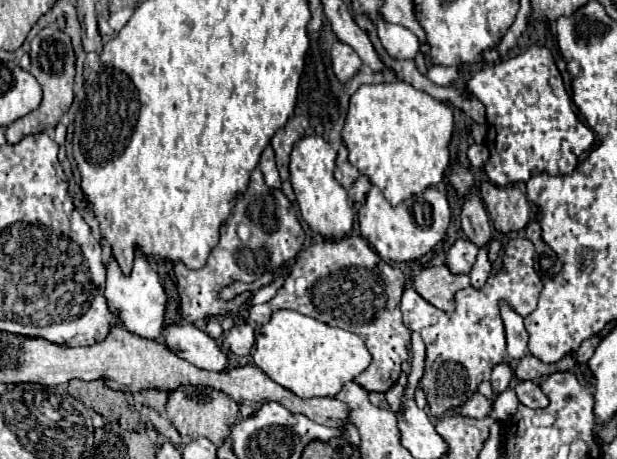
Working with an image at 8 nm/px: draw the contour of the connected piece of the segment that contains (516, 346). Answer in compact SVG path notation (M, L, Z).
M499 301L499 311L501 319L505 325L505 337L507 337L507 355L513 359L521 359L529 349L527 349L527 333L523 327L523 317L515 313L507 301Z

